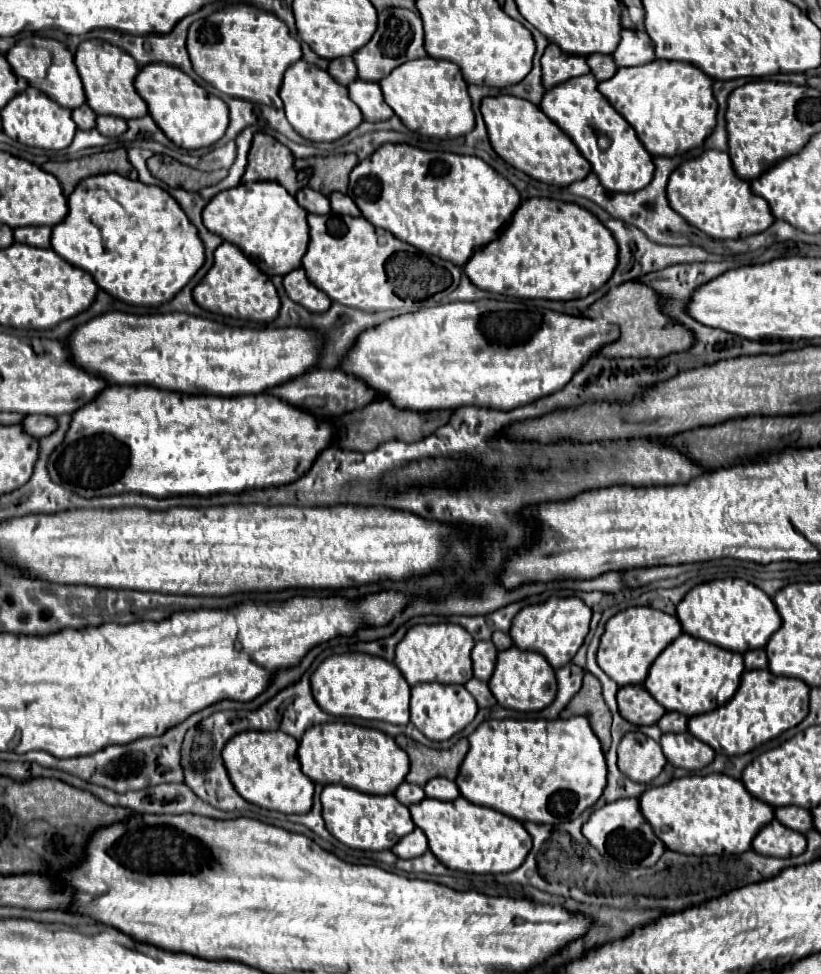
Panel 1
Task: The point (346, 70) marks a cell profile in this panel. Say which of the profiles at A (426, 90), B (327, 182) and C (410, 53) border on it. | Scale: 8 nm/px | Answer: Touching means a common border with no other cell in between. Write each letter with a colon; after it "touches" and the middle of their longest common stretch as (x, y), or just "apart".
A: apart
B: apart
C: touches (355, 65)

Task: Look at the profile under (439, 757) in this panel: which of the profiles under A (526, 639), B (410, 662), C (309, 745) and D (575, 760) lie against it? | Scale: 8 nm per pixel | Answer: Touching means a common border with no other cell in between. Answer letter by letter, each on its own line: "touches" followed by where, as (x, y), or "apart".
A: apart
B: apart
C: touches (409, 763)
D: touches (466, 753)

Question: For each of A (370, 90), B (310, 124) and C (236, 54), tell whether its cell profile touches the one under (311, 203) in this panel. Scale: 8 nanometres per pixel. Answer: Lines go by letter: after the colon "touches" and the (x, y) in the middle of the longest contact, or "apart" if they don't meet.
A: apart
B: apart
C: apart

